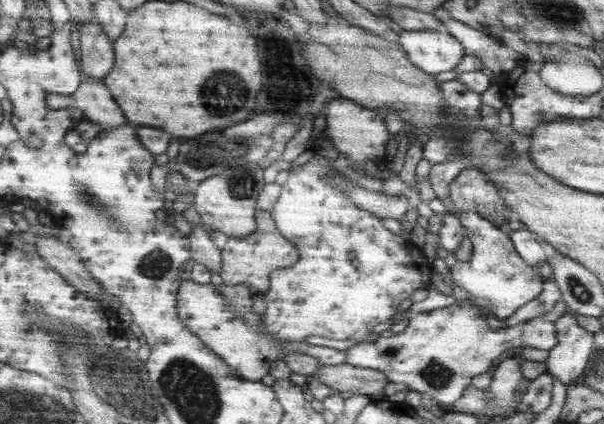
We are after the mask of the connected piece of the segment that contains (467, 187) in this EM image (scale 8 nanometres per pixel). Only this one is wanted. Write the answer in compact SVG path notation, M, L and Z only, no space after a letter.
M478 168L462 170L462 174L452 182L450 196L458 214L478 212L482 218L502 228L506 228L506 224L516 218L506 200L500 196L498 186Z

